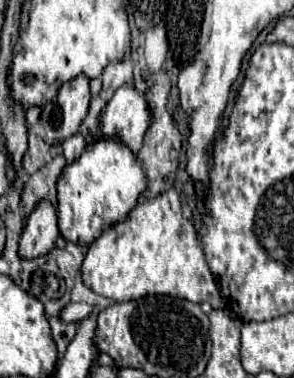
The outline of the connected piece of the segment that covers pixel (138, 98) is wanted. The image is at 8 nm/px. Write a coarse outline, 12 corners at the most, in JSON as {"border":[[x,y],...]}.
{"border":[[122,86],[98,118],[106,138],[138,152],[150,126],[148,102]]}

